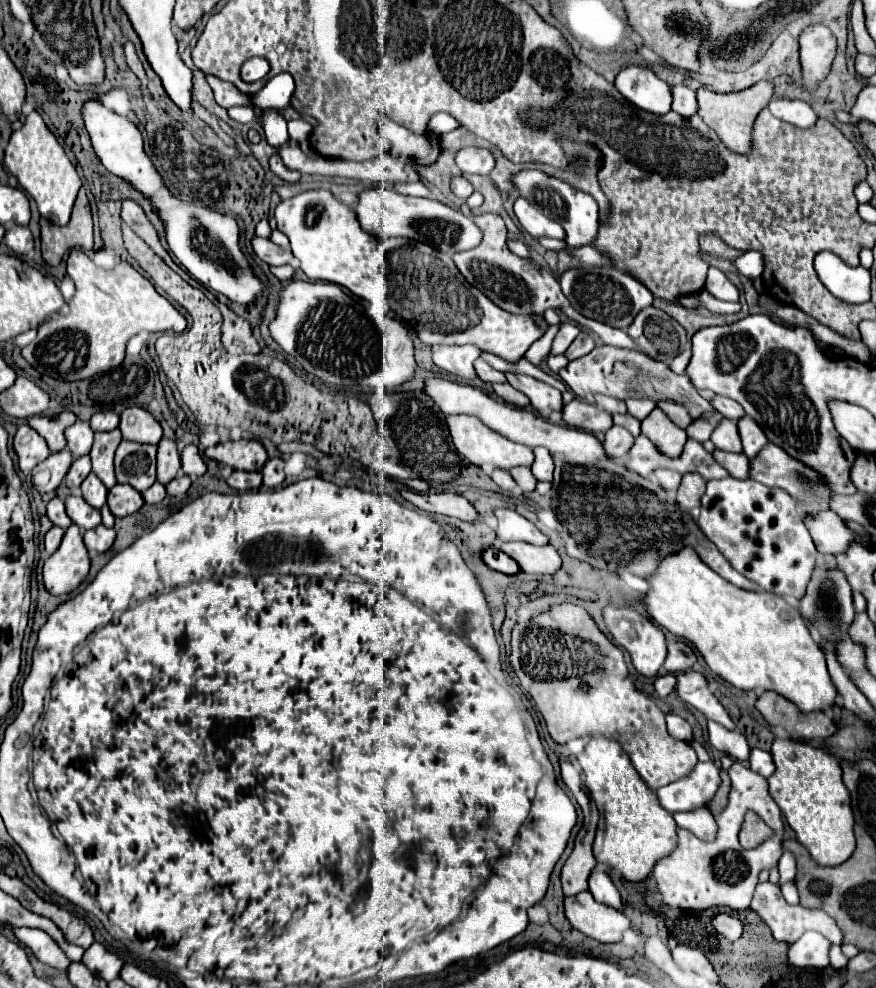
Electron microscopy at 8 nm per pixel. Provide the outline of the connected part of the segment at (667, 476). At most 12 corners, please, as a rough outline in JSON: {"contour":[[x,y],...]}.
{"contour":[[657,468],[657,478],[666,490],[677,489],[682,475]]}

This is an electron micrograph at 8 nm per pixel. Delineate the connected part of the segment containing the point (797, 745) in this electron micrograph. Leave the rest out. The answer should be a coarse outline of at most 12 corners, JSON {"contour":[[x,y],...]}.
{"contour":[[775,738],[769,794],[819,866],[855,850],[839,762]]}

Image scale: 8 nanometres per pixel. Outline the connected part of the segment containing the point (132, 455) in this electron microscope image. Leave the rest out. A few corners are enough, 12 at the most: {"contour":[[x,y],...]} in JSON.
{"contour":[[123,440],[119,484],[137,492],[155,482],[157,446]]}

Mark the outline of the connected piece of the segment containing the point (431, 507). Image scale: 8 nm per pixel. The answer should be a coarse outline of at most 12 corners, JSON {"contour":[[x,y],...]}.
{"contour":[[459,494],[401,496],[427,512],[453,516],[465,522],[477,520],[471,502]]}

